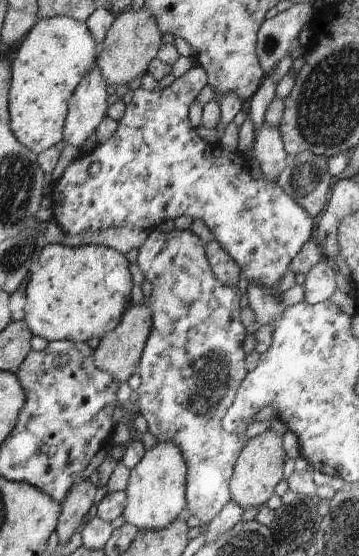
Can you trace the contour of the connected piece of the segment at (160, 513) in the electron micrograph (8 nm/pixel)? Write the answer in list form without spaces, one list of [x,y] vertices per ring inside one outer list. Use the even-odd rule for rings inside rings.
[[[156,443],[148,449],[142,460],[130,470],[126,508],[122,516],[126,524],[134,525],[142,531],[162,531],[181,517],[187,508],[186,503],[187,469],[182,451],[174,443]]]

